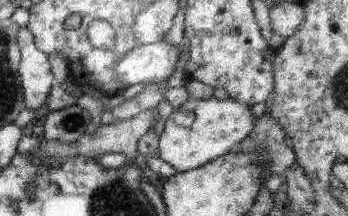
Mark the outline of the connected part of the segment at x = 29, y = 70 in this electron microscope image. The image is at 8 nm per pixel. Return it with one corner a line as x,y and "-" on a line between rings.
27,26
19,27
16,41
20,49
19,73
24,104
28,109
40,110
48,102
48,95
55,82
48,55
34,44
34,35

